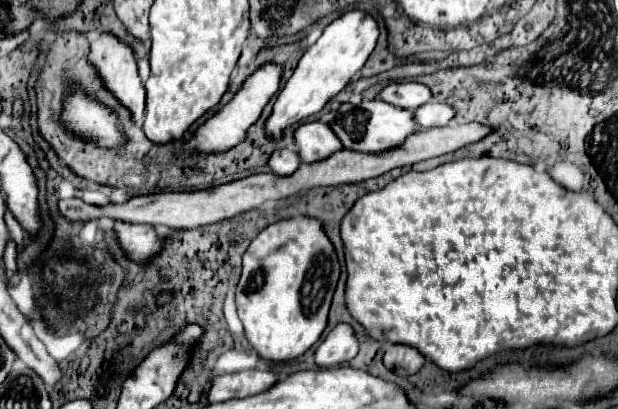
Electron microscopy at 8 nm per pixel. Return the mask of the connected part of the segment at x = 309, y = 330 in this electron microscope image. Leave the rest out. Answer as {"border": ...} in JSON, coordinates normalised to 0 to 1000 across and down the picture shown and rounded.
{"border":[[[476,528],[430,553],[395,616],[392,680],[382,704],[385,773],[395,792],[395,817],[408,841],[408,851],[427,880],[443,880],[443,885],[472,880],[492,866],[505,841],[515,836],[518,817],[528,802],[531,758],[547,680],[550,680],[547,626],[540,616],[540,597],[528,577],[524,553],[515,533]]]}

